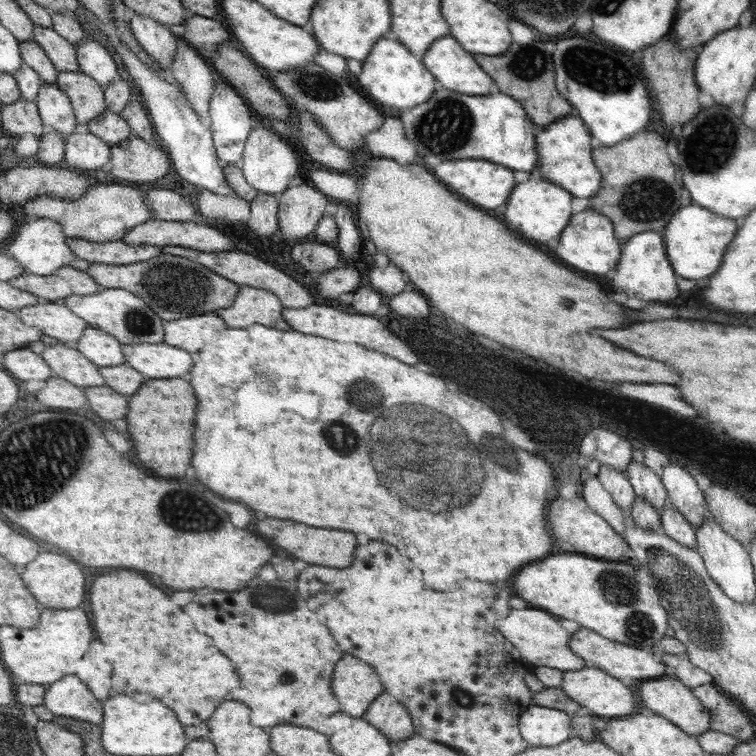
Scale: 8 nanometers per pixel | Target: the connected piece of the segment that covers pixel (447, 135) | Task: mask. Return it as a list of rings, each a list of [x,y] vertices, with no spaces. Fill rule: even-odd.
[[[438,88],[432,98],[400,112],[406,138],[412,140],[426,168],[444,160],[489,160],[506,165],[514,171],[535,172],[540,163],[539,142],[530,132],[532,121],[521,101],[503,92],[491,92],[490,96],[466,96],[466,93],[450,92]],[[452,98],[468,98],[468,104],[454,102]]]

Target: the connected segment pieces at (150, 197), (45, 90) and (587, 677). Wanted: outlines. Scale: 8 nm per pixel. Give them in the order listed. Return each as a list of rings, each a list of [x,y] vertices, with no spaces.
[[[151,189],[145,194],[145,204],[153,209],[154,219],[207,224],[208,220],[197,211],[194,200],[172,190]]]
[[[44,82],[40,88],[40,94],[34,101],[47,130],[58,132],[66,137],[74,134],[80,122],[73,112],[72,101],[60,85],[55,82],[52,84]]]
[[[598,668],[564,672],[560,688],[596,716],[628,716],[634,712],[634,692],[617,677]]]

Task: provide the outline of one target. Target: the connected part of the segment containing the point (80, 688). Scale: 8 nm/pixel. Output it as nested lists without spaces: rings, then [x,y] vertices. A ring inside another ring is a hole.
[[[66,676],[66,680],[48,686],[43,705],[54,716],[78,718],[96,725],[101,725],[104,720],[104,705],[74,676]]]

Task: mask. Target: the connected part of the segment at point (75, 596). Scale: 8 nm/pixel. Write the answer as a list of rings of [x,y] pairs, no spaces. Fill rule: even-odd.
[[[40,552],[36,560],[28,563],[24,569],[22,577],[30,593],[41,602],[46,609],[54,608],[78,608],[84,602],[86,590],[84,590],[84,568],[76,564],[74,560],[68,560],[66,556],[60,554],[50,554],[50,552]]]

